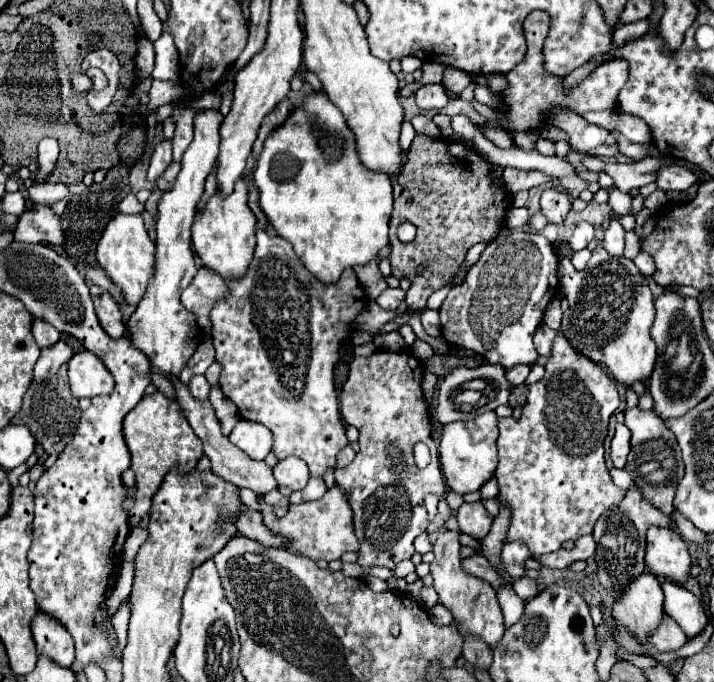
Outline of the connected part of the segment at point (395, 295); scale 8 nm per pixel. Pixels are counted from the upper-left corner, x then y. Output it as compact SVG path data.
M386 288L374 302L384 308L384 310L396 310L400 306L400 302L404 300L404 292L400 288Z

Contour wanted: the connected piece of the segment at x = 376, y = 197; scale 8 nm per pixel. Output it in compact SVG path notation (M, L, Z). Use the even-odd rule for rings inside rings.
M320 92L308 94L300 106L294 106L286 122L274 128L262 148L254 182L260 190L260 208L278 232L286 238L304 266L326 284L340 278L342 270L368 264L378 250L388 244L388 222L392 214L392 180L388 174L366 168L356 152L354 132L348 128L342 112Z

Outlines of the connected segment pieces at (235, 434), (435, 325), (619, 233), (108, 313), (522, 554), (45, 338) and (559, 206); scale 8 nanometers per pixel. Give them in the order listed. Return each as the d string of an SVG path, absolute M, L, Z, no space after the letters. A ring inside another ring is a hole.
M240 418L228 438L236 448L240 448L252 460L264 460L272 450L272 434L270 430L266 430L266 426L258 422Z
M422 310L420 314L422 326L430 336L440 336L440 320L438 320L438 312L436 310Z
M612 216L604 236L604 248L614 256L622 256L624 252L624 228L620 226L620 216Z
M90 286L90 296L92 302L96 306L96 314L100 318L102 328L106 330L106 334L110 338L122 338L124 336L124 320L122 320L122 312L118 302L102 288L98 286Z
M504 540L500 556L504 560L506 572L512 578L524 576L524 560L528 558L528 550L526 550L526 546L522 546L522 542L506 542Z
M34 318L34 322L32 322L32 336L40 348L52 346L60 340L60 332L54 326L50 326L48 322L42 322L40 318Z
M546 188L542 192L542 198L540 198L540 206L542 206L542 214L548 218L548 222L554 222L554 224L562 224L572 202L570 202L570 196L566 190L562 188Z

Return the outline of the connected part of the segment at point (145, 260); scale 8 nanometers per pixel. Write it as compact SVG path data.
M118 214L106 224L106 230L102 230L102 238L96 246L96 258L104 266L112 282L124 290L126 302L130 306L138 304L144 296L148 280L154 272L154 252L156 246L144 228L142 214Z

